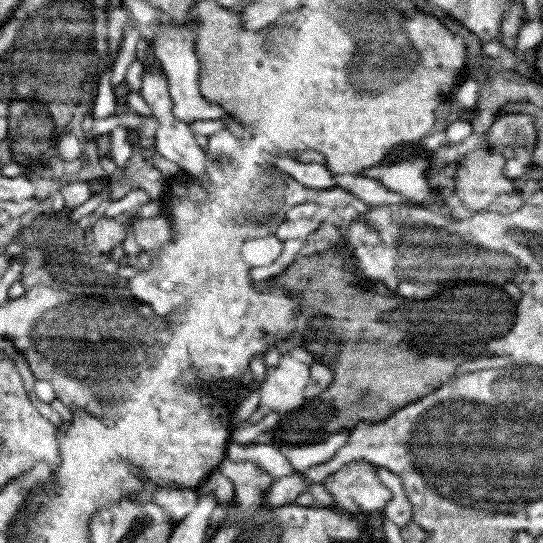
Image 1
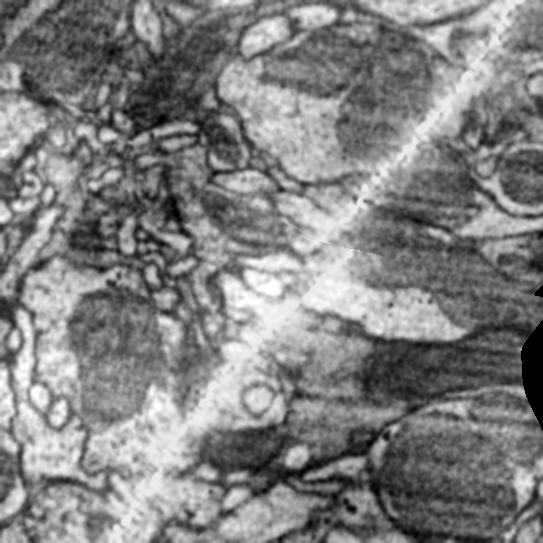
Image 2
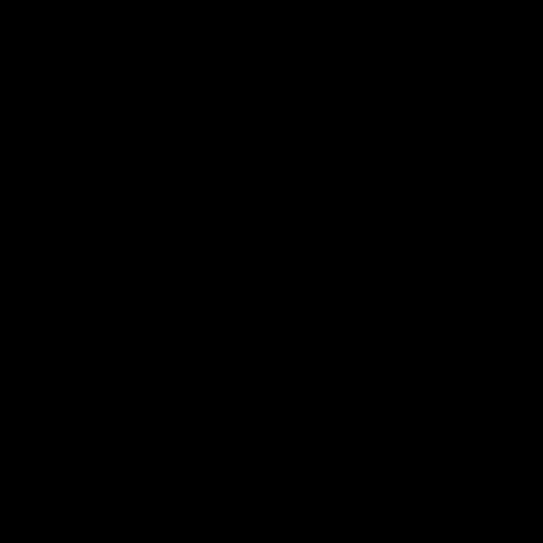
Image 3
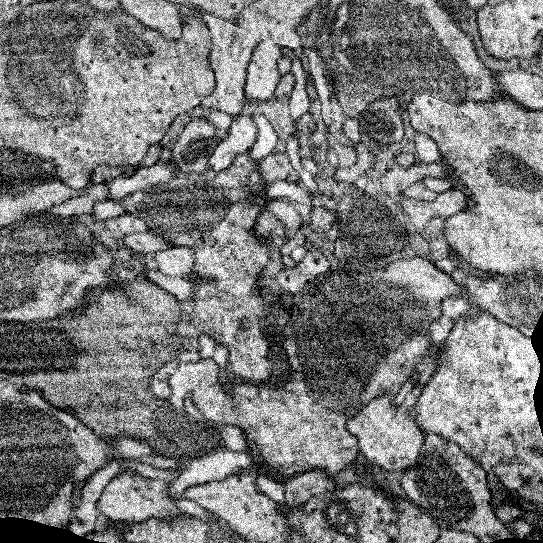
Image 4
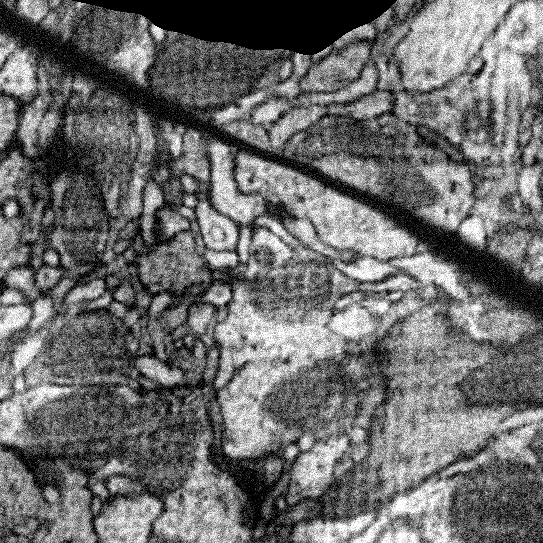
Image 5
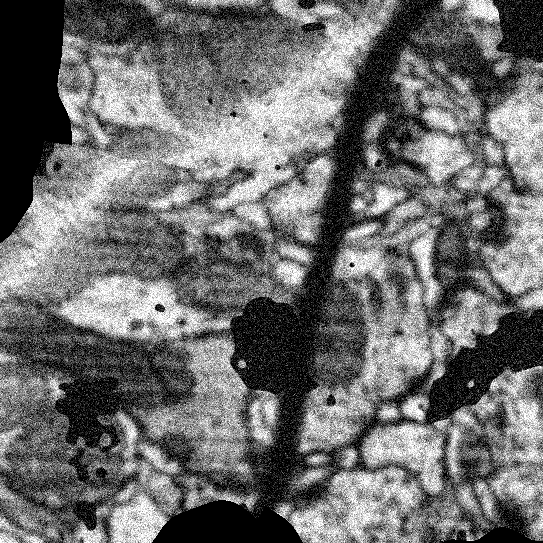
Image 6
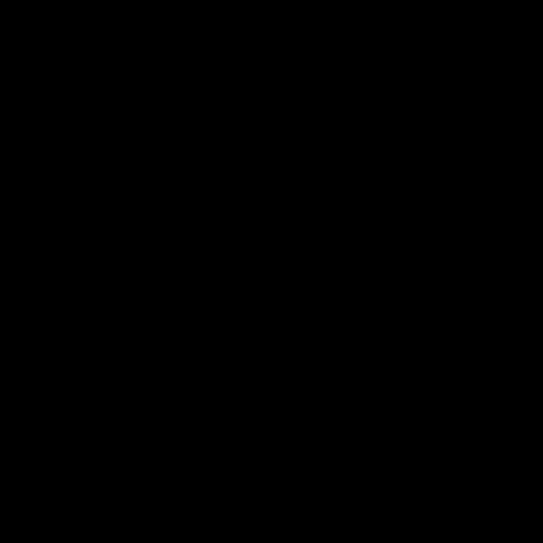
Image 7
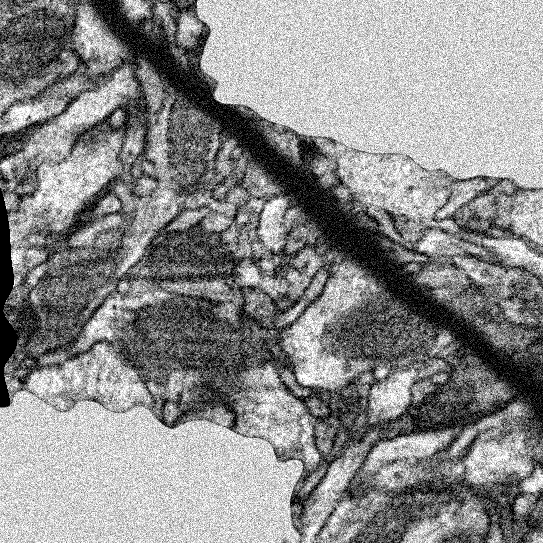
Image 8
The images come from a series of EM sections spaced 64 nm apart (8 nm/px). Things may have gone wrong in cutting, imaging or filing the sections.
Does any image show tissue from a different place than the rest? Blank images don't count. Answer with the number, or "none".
none

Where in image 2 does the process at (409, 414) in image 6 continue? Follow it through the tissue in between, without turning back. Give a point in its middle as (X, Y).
(40, 397)

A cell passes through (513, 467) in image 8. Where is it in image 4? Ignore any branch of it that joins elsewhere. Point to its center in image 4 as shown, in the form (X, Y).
(128, 499)

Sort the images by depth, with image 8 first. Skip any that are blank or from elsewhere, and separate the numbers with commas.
8, 5, 1, 4, 2, 6

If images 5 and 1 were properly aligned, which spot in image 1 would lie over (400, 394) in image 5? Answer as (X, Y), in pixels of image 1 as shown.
(364, 334)

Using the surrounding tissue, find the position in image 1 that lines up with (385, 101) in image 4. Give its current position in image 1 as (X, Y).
(28, 114)

